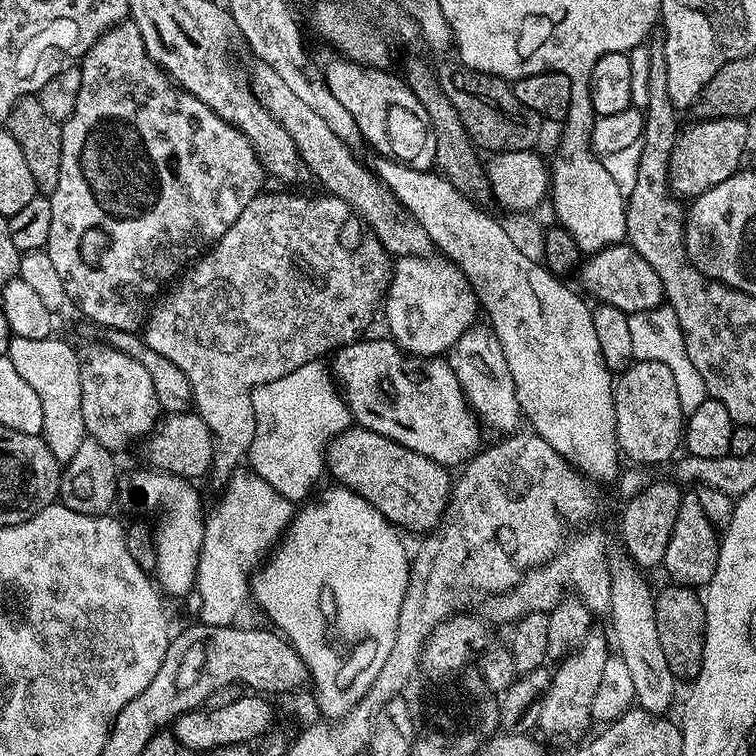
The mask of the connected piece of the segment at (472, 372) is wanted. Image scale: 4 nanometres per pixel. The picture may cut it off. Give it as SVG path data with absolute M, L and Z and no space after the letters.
M473 326L467 329L449 353L448 361L463 388L469 409L498 434L513 433L521 423L522 413L517 400L516 383L506 364L501 343L489 327Z

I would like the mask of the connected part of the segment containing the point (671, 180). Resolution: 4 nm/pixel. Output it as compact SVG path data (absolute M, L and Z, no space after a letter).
M714 118L696 120L689 128L687 125L677 136L670 156L668 185L673 192L681 198L695 198L741 171L743 164L740 163L743 162L744 151L748 148L748 124L747 119Z

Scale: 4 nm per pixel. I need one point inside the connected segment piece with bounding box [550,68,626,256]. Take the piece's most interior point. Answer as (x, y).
(589, 205)

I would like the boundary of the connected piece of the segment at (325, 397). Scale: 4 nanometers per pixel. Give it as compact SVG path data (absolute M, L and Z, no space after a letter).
M320 360L306 362L290 374L277 380L266 382L252 391L254 402L254 442L250 446L246 460L251 471L256 472L278 494L293 502L304 502L309 499L308 487L326 472L325 448L329 440L335 439L338 433L344 432L353 423L352 413L344 403L344 397L334 383L334 377L327 367L323 368Z

